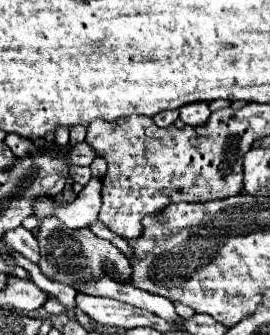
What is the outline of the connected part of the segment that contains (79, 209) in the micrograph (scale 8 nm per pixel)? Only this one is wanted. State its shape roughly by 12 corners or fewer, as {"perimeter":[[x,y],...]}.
{"perimeter":[[92,177],[72,203],[36,201],[36,217],[58,217],[68,229],[90,227],[102,205]]}

